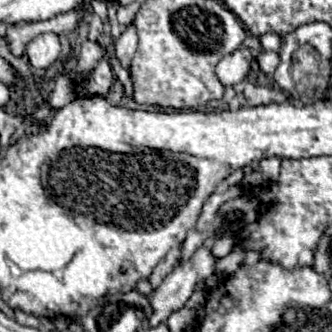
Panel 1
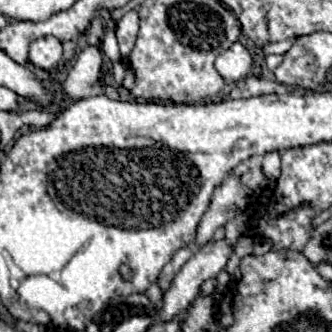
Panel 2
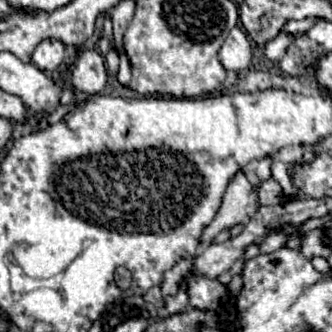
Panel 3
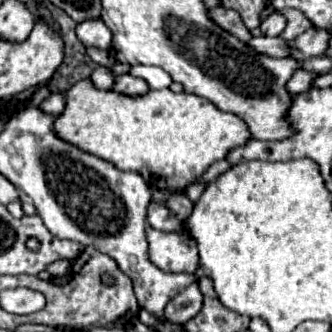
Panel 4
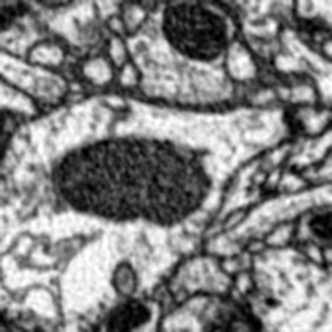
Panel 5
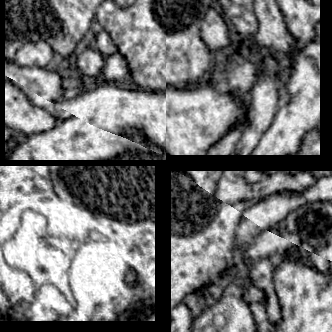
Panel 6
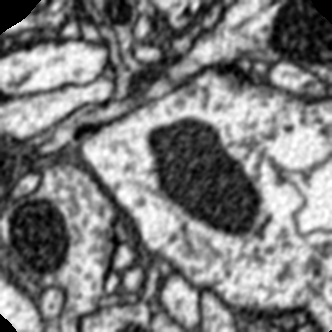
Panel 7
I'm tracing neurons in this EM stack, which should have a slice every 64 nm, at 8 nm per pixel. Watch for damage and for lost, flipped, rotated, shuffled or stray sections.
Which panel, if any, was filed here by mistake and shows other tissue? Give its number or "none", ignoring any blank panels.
4

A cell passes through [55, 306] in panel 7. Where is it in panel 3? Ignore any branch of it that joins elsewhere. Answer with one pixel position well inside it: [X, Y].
[122, 15]

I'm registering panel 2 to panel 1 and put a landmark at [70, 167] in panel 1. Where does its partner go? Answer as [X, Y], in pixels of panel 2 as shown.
[75, 167]

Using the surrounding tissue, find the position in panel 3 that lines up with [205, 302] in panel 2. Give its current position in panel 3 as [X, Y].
[200, 309]

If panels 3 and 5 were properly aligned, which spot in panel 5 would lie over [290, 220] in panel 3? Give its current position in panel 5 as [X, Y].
[284, 211]

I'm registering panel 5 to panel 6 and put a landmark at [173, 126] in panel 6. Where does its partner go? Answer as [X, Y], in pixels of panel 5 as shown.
[206, 145]

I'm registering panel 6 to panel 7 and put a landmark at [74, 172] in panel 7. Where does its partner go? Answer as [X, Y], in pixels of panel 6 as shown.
[193, 74]

